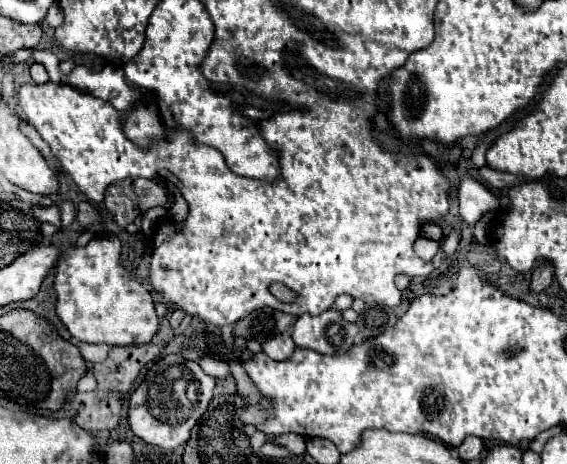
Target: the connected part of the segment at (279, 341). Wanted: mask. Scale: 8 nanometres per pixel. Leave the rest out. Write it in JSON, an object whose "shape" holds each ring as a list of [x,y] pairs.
{"shape":[[[284,332],[284,334],[276,334],[274,338],[266,340],[266,342],[262,344],[262,350],[264,350],[272,360],[286,360],[286,358],[290,358],[290,356],[294,354],[296,346],[294,346],[292,336],[290,336],[288,332]]]}

